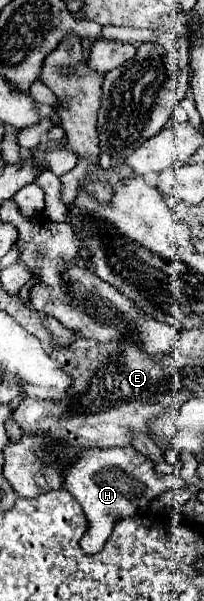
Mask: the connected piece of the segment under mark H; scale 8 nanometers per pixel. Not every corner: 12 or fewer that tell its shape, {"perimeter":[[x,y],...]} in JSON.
{"perimeter":[[131,446],[85,450],[65,488],[89,520],[79,546],[103,548],[113,520],[187,488]]}

